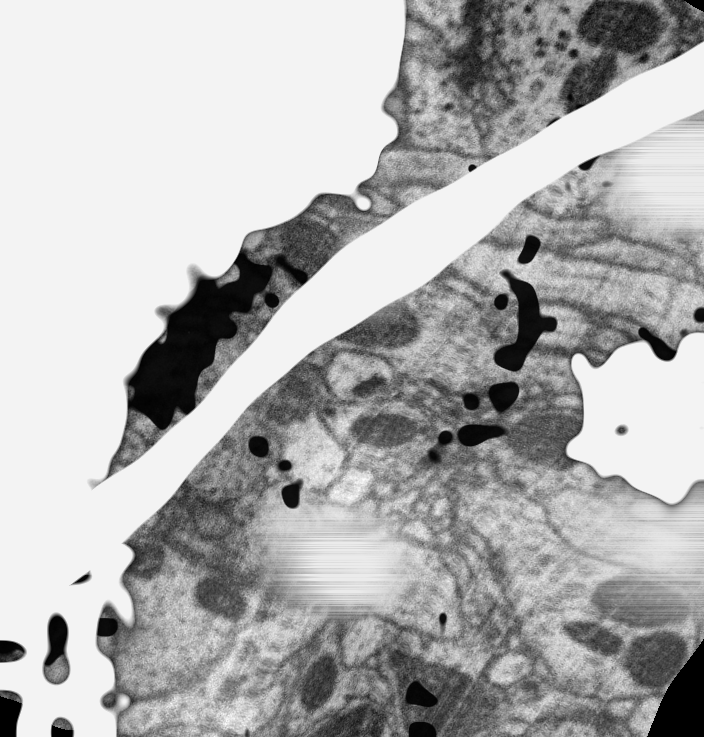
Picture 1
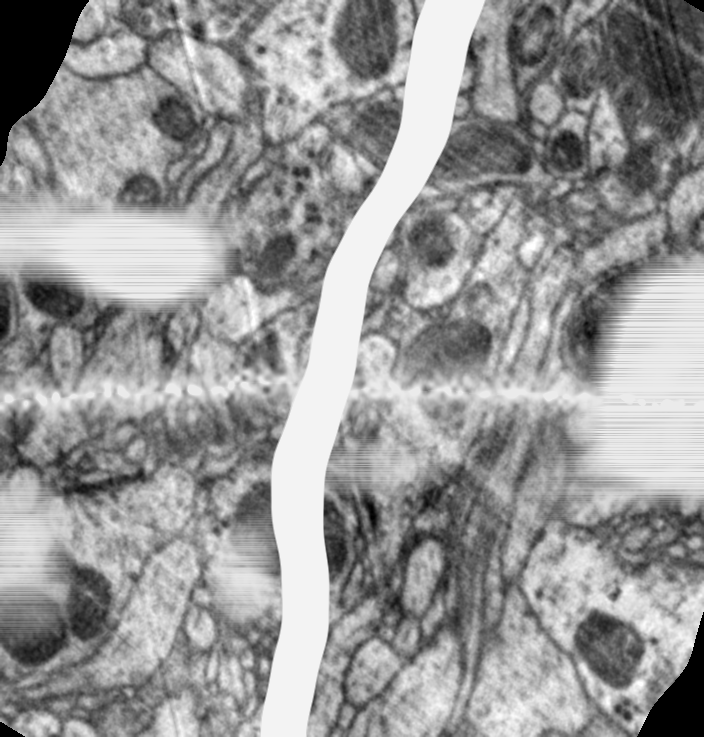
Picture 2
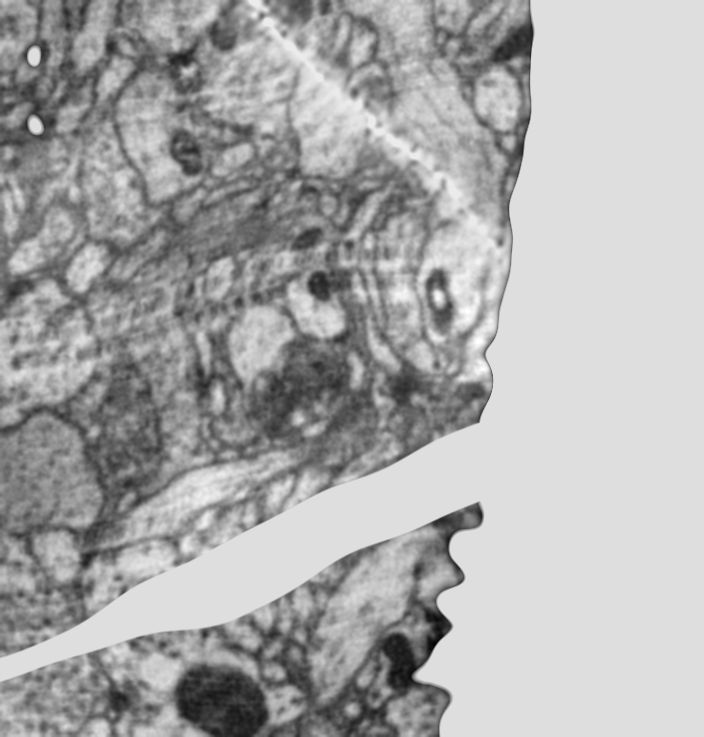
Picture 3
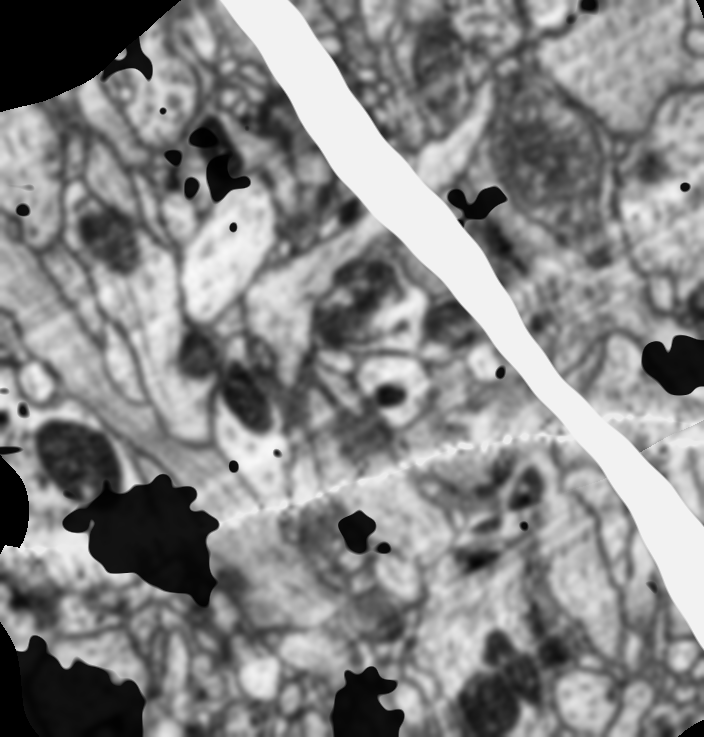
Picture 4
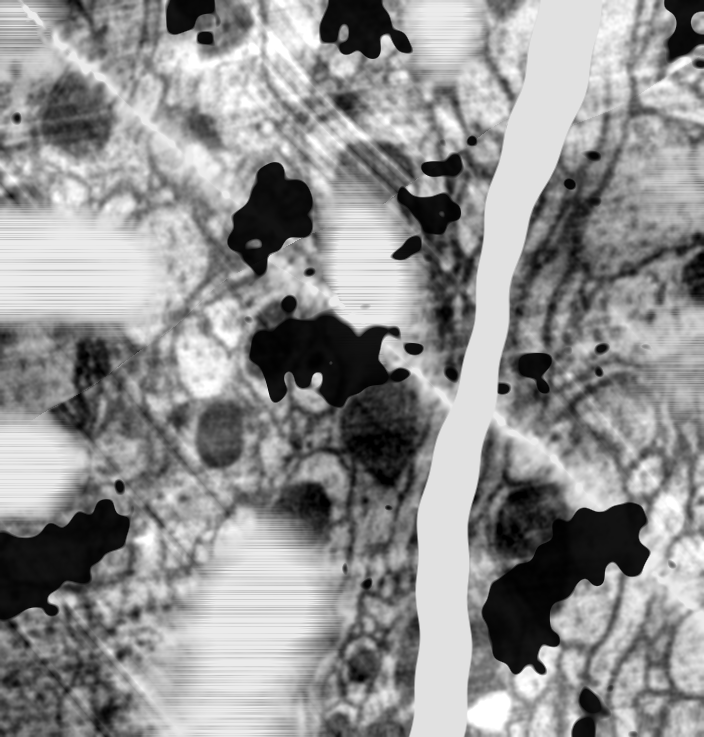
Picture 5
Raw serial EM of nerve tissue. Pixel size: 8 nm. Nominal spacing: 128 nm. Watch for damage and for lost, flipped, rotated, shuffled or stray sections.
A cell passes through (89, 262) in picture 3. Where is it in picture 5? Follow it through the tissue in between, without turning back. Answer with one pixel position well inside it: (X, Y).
(115, 210)

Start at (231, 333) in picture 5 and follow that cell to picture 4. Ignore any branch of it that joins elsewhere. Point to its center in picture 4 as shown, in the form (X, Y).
(485, 365)

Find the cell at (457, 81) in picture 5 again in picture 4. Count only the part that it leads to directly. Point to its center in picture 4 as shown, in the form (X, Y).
(260, 675)

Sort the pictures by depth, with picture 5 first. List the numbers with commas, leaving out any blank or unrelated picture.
5, 2, 1, 3, 4

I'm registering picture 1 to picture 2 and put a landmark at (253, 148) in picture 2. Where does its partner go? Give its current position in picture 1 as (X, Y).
(131, 442)

